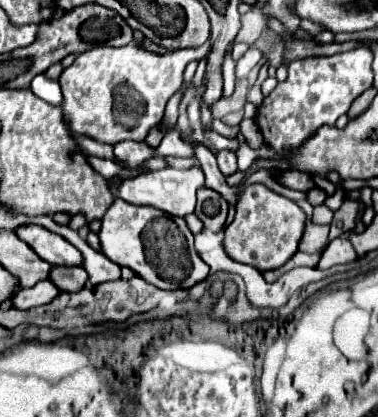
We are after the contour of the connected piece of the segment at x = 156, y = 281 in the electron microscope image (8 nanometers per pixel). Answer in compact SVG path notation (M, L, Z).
M116 199L110 211L106 211L100 229L102 253L120 267L130 267L138 277L158 289L190 289L208 277L208 265L196 253L192 253L192 233L186 235L186 225L174 221L172 215L154 207L134 207Z

